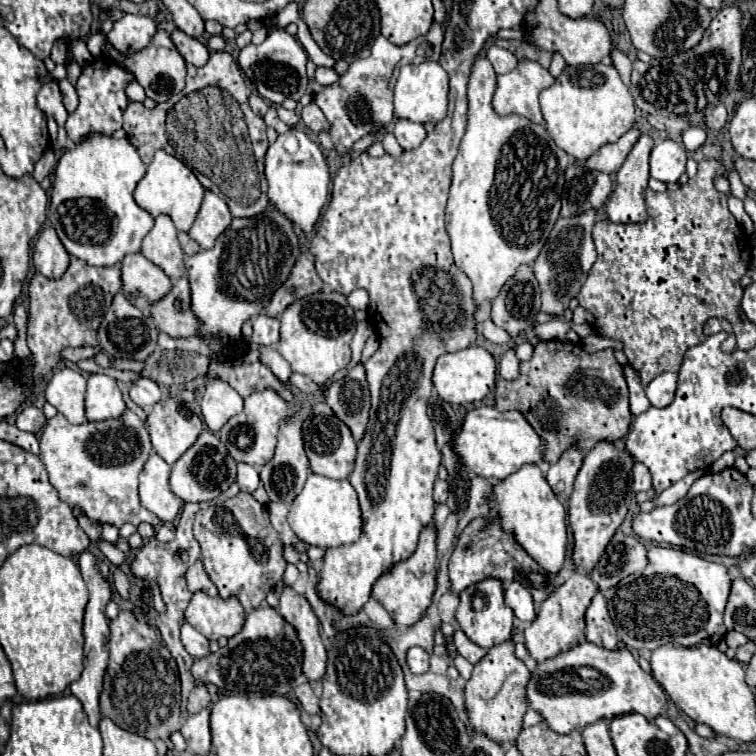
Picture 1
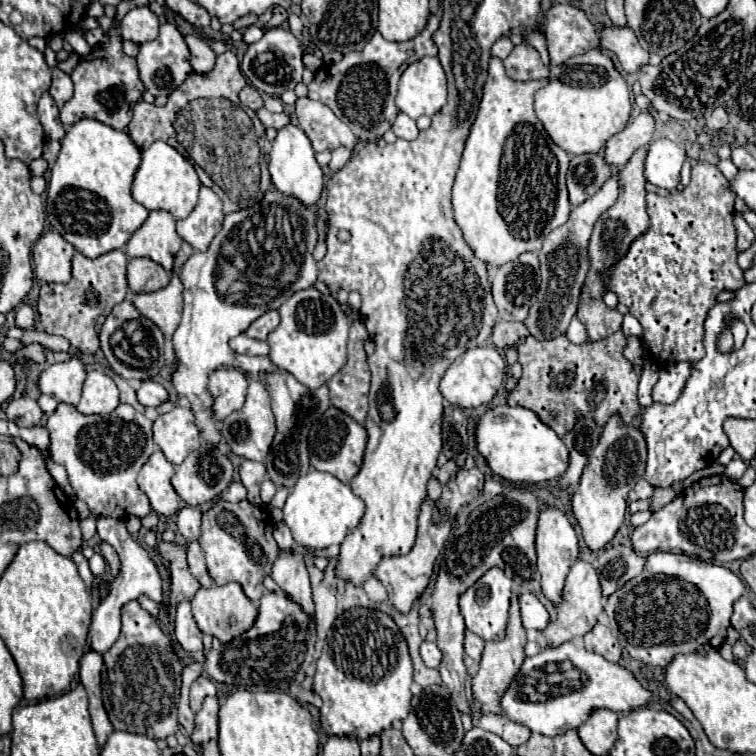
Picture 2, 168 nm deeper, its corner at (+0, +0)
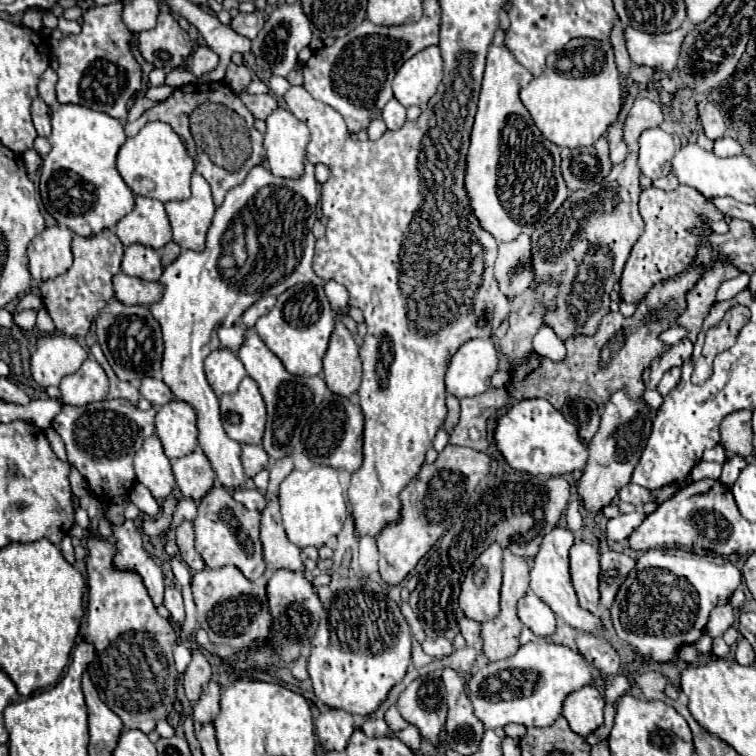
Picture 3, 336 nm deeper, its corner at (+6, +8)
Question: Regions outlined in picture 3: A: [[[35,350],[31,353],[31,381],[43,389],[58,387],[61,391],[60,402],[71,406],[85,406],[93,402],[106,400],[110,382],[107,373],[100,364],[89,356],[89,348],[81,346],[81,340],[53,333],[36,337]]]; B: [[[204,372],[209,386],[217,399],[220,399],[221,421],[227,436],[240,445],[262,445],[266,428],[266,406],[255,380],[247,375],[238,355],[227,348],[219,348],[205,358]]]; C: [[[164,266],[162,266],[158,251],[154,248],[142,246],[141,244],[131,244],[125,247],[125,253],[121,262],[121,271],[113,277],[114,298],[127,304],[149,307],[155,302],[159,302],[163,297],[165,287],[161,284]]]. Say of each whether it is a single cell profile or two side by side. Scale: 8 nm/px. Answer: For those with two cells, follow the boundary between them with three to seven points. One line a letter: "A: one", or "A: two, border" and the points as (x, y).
A: two, border (89, 356), (73, 373), (66, 375), (60, 381), (58, 387)
B: two, border (246, 374), (233, 393), (226, 393), (220, 399)
C: two, border (120, 271), (145, 280), (159, 281)

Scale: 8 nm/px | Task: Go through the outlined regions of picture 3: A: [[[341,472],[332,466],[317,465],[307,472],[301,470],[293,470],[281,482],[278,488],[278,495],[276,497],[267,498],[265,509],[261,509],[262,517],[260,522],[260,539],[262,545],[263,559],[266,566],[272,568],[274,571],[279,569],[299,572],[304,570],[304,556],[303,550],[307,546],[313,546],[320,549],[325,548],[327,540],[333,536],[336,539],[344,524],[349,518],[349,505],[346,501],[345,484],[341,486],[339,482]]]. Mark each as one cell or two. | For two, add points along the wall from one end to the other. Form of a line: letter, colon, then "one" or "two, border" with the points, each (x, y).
A: two, border (276, 496), (286, 537), (301, 549)

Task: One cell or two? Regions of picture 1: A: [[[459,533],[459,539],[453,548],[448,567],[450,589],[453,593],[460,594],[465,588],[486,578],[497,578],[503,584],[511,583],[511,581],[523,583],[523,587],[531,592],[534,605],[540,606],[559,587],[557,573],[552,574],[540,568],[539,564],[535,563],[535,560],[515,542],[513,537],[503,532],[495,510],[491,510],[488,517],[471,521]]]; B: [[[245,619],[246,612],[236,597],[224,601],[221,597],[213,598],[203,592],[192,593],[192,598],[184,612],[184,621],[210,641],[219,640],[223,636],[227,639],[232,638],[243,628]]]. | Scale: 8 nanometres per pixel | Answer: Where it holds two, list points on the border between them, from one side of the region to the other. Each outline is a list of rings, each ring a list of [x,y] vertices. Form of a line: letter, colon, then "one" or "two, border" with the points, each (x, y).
A: one
B: one

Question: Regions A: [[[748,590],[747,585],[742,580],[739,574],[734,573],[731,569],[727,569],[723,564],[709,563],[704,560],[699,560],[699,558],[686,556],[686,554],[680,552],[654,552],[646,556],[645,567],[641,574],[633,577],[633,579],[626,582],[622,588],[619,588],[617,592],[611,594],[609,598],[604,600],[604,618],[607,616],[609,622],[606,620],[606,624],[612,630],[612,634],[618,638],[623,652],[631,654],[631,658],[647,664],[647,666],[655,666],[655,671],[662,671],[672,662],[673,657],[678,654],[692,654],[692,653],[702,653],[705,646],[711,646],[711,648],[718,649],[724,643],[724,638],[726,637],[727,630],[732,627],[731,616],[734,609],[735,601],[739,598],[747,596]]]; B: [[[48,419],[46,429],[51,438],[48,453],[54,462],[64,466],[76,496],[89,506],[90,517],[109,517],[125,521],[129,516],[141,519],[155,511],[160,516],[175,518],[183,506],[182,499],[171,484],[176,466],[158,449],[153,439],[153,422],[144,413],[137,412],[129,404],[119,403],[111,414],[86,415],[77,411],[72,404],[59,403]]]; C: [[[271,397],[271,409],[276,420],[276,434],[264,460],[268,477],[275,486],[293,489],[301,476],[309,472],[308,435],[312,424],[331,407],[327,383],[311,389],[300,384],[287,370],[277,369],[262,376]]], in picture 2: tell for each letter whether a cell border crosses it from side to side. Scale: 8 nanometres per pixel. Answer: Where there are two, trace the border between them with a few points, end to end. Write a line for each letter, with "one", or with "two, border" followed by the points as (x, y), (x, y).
A: one
B: two, border (157, 448), (142, 464), (135, 479), (152, 510)
C: one

